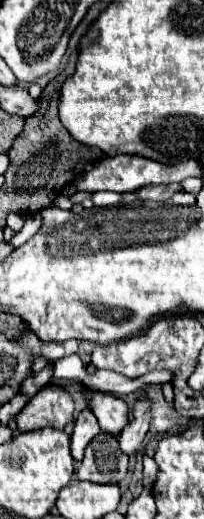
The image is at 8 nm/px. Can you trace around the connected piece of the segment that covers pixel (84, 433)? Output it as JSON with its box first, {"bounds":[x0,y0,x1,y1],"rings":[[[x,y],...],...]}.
{"bounds":[70,408,100,460],"rings":[[[90,408],[82,410],[76,424],[74,424],[74,432],[72,432],[72,444],[70,444],[70,454],[74,460],[82,460],[84,448],[88,446],[88,442],[100,432],[98,420],[92,414]]]}

